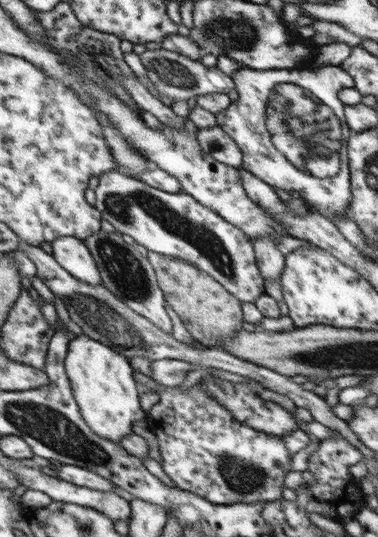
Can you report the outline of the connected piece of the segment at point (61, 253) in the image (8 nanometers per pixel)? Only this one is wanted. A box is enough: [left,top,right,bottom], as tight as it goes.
[52,236,101,286]

